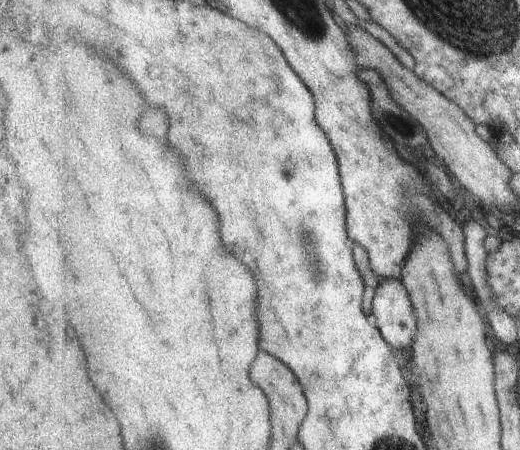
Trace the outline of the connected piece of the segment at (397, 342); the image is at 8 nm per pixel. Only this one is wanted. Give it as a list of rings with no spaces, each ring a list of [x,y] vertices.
[[[389,281],[383,283],[377,291],[377,299],[375,299],[375,315],[379,317],[379,327],[381,333],[385,335],[385,339],[397,347],[397,349],[409,349],[415,343],[417,331],[419,331],[419,319],[411,301],[411,295],[407,291],[407,287],[401,281]]]

